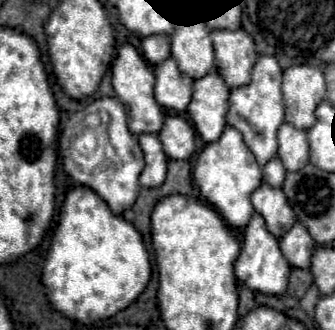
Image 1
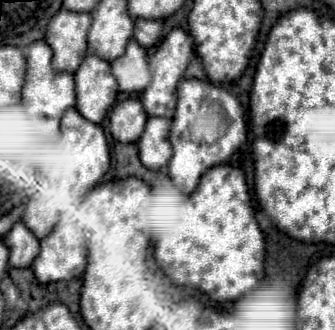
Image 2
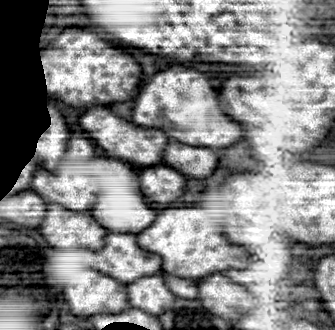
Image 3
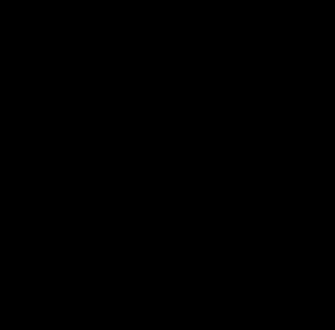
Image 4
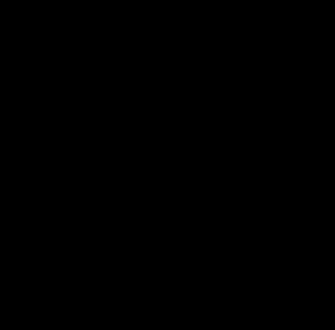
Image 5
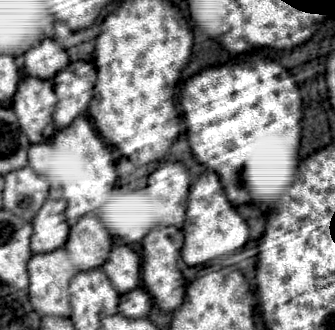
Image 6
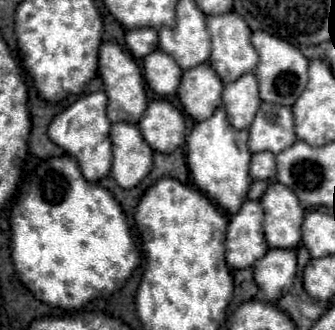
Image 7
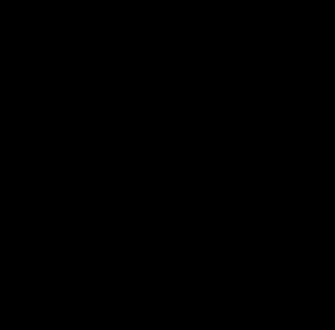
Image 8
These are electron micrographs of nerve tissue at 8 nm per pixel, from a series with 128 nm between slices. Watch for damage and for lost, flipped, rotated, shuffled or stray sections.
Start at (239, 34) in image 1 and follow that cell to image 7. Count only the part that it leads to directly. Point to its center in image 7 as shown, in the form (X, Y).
(232, 54)

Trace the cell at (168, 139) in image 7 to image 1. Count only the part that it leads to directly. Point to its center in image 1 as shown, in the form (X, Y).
(177, 137)

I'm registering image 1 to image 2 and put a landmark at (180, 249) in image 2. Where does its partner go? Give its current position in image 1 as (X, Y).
(124, 269)

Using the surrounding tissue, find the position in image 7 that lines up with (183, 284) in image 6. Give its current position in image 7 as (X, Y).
(101, 68)

